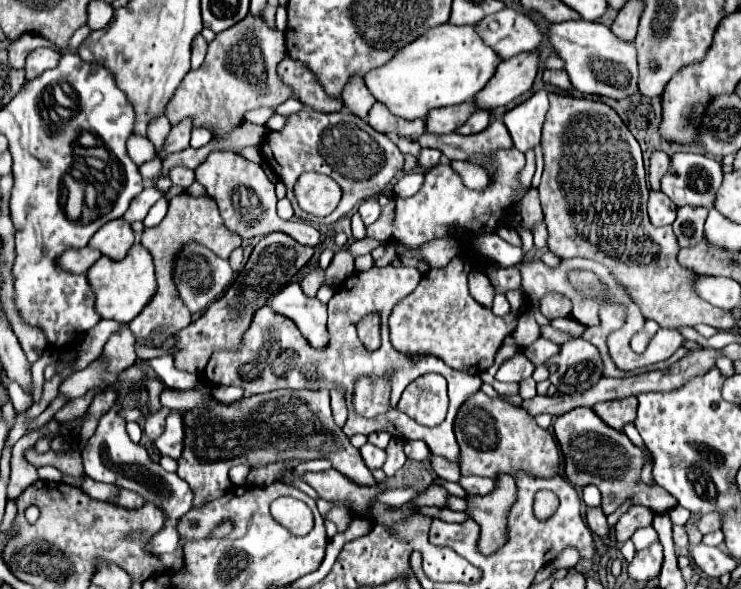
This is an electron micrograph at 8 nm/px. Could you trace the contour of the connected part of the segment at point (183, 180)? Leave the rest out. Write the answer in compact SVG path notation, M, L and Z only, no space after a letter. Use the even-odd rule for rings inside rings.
M178 166L178 168L172 168L172 170L170 170L168 178L172 180L172 184L176 184L176 186L182 186L182 188L186 190L186 188L188 188L188 186L194 182L194 170Z

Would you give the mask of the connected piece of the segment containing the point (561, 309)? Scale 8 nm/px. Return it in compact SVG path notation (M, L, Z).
M548 294L548 298L544 298L544 302L540 304L540 312L548 320L570 316L570 310L572 310L572 302L568 302L568 298L560 298L558 294Z

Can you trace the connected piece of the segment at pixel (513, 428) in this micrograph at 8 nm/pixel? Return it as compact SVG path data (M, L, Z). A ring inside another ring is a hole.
M484 392L470 396L458 410L454 420L454 434L460 446L462 476L488 476L526 472L534 478L554 478L558 474L560 450L554 436L540 428L522 408L504 400L488 398Z

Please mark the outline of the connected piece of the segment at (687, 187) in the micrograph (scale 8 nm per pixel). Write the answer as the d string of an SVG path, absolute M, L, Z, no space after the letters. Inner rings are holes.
M676 152L670 158L670 168L660 182L660 190L676 206L684 206L684 204L712 206L712 198L716 196L720 178L722 178L722 166L714 158L704 156L704 154L694 154L694 152Z

